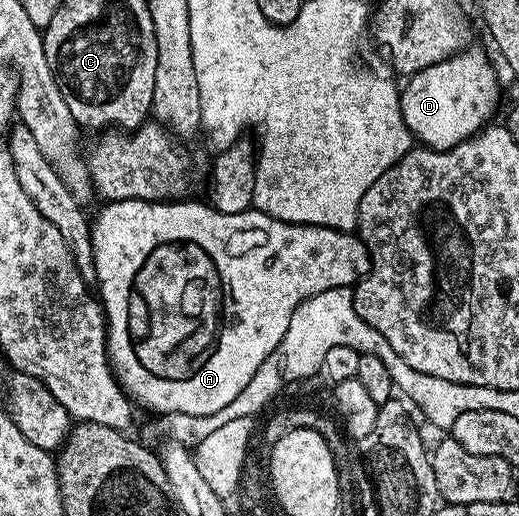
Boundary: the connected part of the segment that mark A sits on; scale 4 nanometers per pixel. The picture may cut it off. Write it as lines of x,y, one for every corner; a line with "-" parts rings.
125,199
119,203
109,202
98,220
94,219
90,228
94,264
98,282
96,290
102,294
100,306
106,322
106,350
112,364
112,370
127,396
135,404
148,410
158,407
159,416
172,413
188,413
189,415
207,415
216,413
216,409
224,409
231,399
256,377
256,369
260,369
263,359
284,341
284,333
288,333
288,321
292,321
292,313
303,299
311,299
332,289
341,287
350,289
359,283
370,271
370,250
359,239
357,234
349,231
337,231
331,227
311,229
302,223
285,223
264,215
257,209
249,209
238,213
215,211
210,205
204,207
173,207
173,202
154,202
148,199

